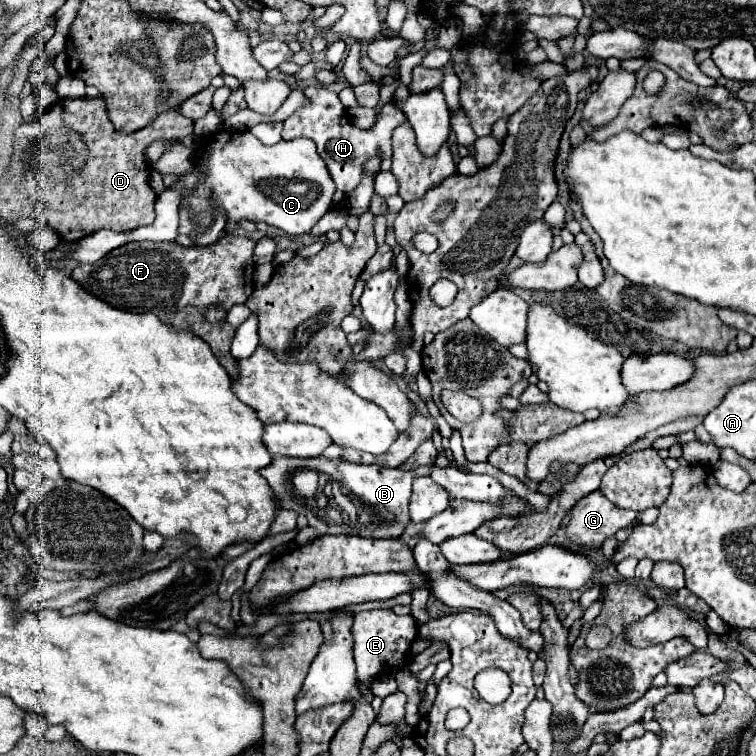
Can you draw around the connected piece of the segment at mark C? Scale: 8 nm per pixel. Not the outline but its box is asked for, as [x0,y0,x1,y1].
[169,131,335,235]

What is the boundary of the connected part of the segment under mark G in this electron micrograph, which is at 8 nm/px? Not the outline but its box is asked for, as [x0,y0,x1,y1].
[567,489,659,547]

